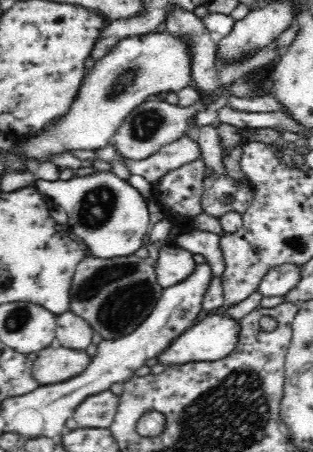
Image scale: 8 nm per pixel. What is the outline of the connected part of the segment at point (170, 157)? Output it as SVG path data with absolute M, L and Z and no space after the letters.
M182 135L176 142L164 146L160 152L144 160L124 159L124 164L131 174L143 176L152 187L168 172L179 169L186 163L191 163L194 158L201 158L198 139L192 140Z

